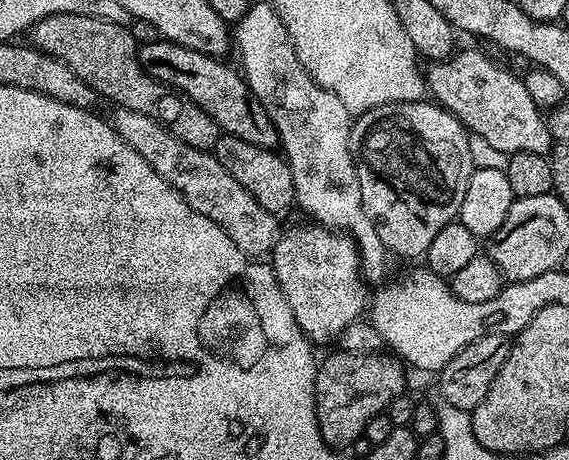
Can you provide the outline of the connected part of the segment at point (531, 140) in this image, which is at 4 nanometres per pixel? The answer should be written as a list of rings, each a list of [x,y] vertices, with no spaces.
[[[456,50],[448,59],[440,59],[426,68],[427,89],[434,102],[451,111],[462,121],[471,135],[480,135],[501,149],[510,157],[521,153],[547,155],[553,140],[544,112],[533,105],[522,78],[503,67],[498,67],[491,59],[486,59],[479,51]]]

